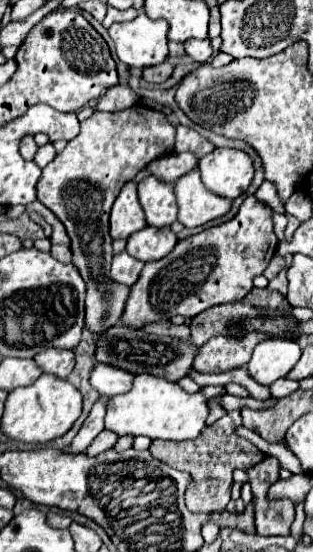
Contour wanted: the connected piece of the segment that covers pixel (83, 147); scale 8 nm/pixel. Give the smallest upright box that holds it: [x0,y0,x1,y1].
[37,105,175,335]

